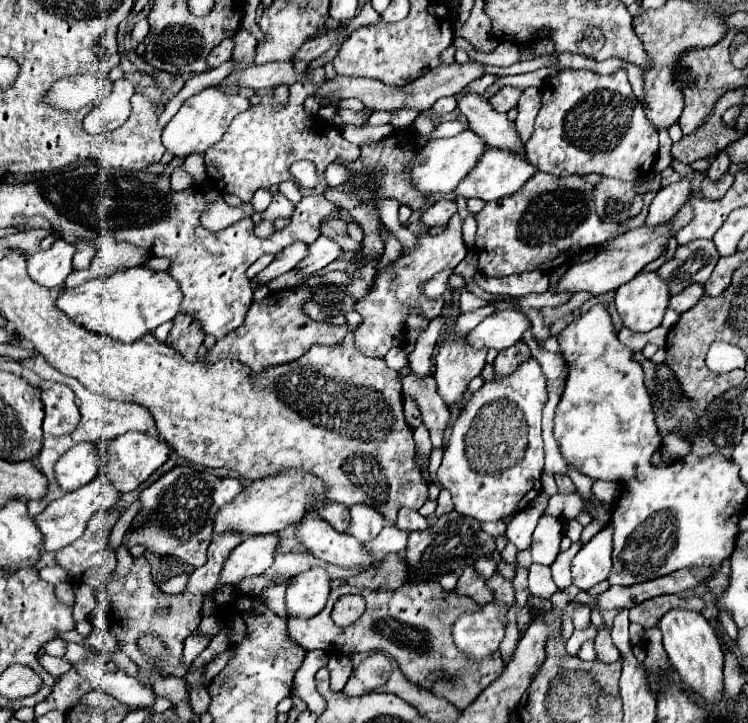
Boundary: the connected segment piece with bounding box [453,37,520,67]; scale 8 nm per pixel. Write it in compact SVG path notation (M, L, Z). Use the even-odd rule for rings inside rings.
M455 37L453 45L456 48L466 51L468 56L483 64L489 64L497 67L508 67L519 61L520 52L517 46L511 42L500 42L494 52L485 54L473 48L468 41L462 37Z

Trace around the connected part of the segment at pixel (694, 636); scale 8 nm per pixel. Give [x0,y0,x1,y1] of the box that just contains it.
[658,610,724,704]

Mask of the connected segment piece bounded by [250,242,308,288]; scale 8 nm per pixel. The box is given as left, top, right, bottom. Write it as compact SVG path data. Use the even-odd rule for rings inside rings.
M294 242L292 246L284 248L262 272L258 272L254 278L250 278L252 286L254 288L264 286L270 280L274 280L276 276L280 276L284 272L290 272L296 266L296 262L300 262L300 258L304 258L306 250L308 250L308 244L304 244L304 242Z

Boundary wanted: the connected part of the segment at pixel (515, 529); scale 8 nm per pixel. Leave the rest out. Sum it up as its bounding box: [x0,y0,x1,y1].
[506,492,548,550]

